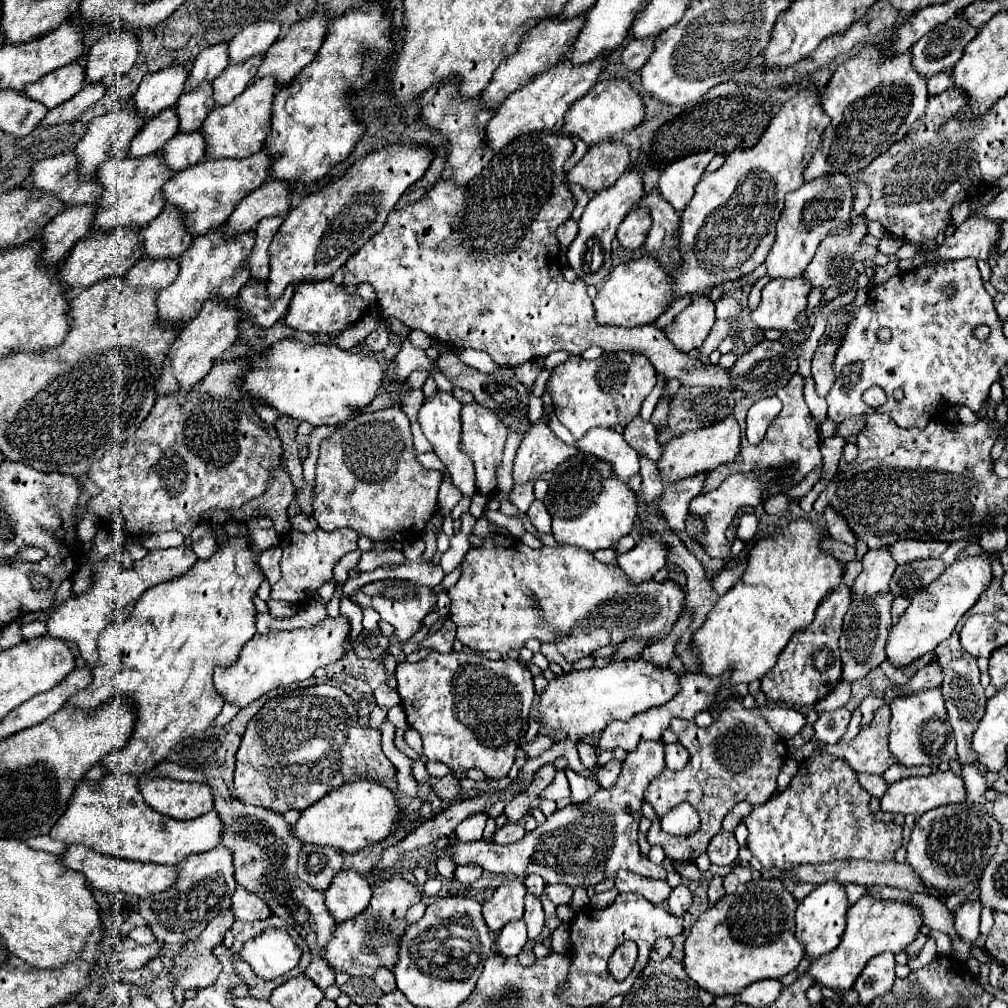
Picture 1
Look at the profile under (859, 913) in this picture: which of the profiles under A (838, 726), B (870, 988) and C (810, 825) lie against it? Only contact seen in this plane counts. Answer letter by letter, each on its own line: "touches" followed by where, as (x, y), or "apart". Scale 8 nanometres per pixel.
A: apart
B: touches (868, 961)
C: apart

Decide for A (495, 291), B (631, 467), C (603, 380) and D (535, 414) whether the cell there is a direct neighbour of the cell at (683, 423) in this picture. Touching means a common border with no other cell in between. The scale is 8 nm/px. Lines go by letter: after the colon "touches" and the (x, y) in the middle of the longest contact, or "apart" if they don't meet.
A: touches (707, 386)
B: apart
C: apart
D: apart

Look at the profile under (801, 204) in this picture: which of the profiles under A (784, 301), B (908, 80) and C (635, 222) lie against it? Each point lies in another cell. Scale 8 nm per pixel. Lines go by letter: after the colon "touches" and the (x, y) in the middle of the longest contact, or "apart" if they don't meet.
A: touches (786, 278)
B: touches (828, 174)
C: apart

